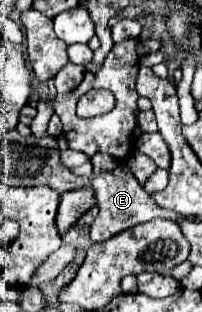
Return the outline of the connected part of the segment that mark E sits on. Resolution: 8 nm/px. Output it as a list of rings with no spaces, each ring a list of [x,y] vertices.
[[[115,167],[113,171],[105,171],[101,175],[93,175],[91,177],[91,187],[95,189],[95,195],[97,195],[97,201],[99,201],[99,215],[97,219],[93,221],[91,225],[91,231],[89,231],[89,237],[93,243],[101,243],[101,241],[107,241],[109,237],[125,231],[125,229],[131,229],[133,225],[139,225],[139,223],[147,223],[155,217],[165,217],[165,219],[175,219],[179,221],[179,213],[171,211],[171,209],[163,209],[159,207],[153,197],[137,183],[135,177],[131,177],[129,169],[127,167]]]

